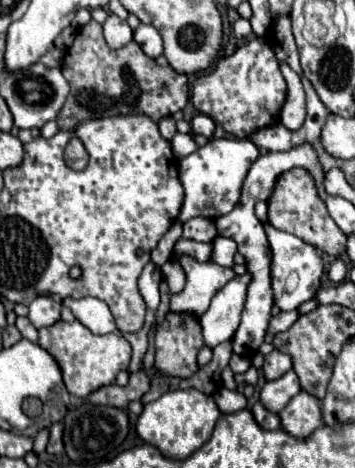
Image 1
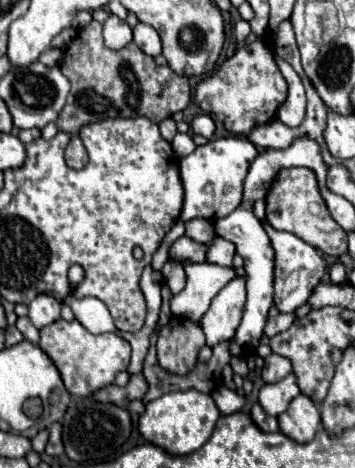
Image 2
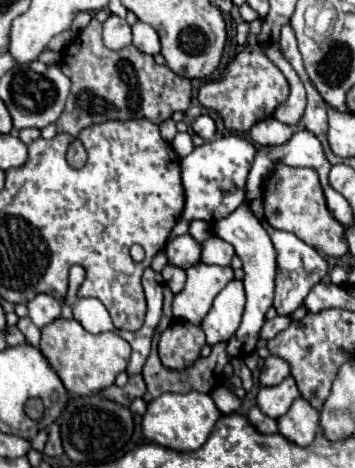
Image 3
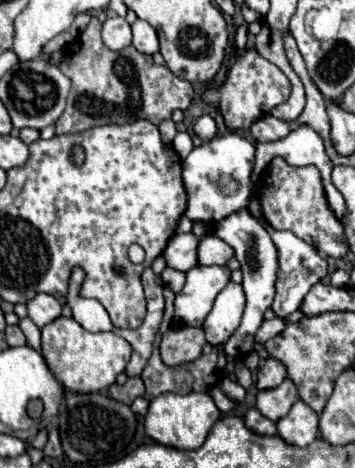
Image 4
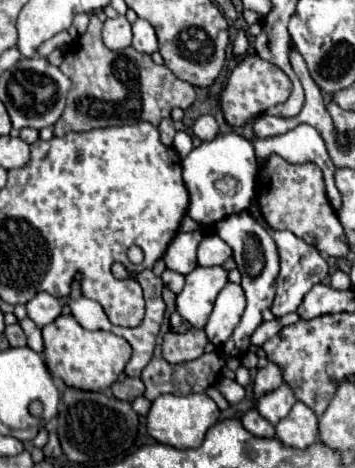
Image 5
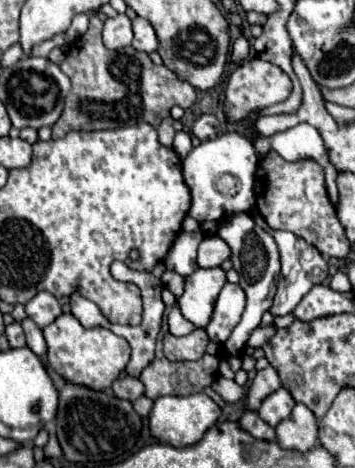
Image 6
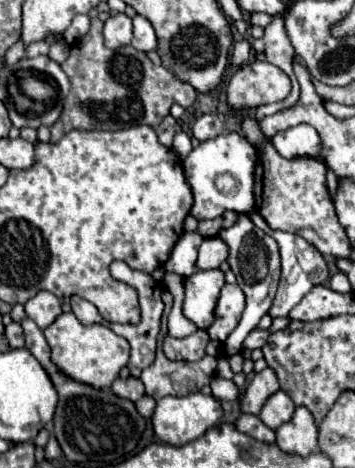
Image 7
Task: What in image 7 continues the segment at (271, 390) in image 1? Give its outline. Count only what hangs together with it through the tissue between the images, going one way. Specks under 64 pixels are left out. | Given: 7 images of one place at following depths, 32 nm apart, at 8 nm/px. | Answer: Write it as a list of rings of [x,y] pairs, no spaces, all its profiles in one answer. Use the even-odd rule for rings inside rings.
[[[278,390],[274,392],[262,406],[262,412],[260,412],[260,420],[264,424],[268,424],[268,428],[276,430],[280,424],[288,422],[292,418],[292,412],[294,412],[294,402],[292,398],[284,392],[284,390]]]

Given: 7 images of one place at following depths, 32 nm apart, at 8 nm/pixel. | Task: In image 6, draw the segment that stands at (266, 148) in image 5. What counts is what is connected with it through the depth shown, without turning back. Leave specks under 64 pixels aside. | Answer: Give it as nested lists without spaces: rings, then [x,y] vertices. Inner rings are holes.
[[[298,124],[286,132],[280,132],[270,138],[258,138],[254,140],[256,154],[264,158],[268,152],[278,152],[284,160],[288,162],[298,162],[298,160],[316,160],[326,174],[326,188],[330,202],[338,206],[338,190],[336,190],[336,168],[328,160],[328,152],[324,148],[322,136],[312,128],[310,124]]]

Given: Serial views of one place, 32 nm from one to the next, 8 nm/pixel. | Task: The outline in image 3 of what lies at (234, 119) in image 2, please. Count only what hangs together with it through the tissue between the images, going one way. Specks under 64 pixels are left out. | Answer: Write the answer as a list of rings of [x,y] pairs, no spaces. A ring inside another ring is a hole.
[[[248,44],[244,46],[234,58],[232,62],[228,62],[220,74],[220,78],[216,80],[206,80],[200,88],[198,88],[198,102],[206,108],[206,110],[214,110],[222,120],[224,120],[224,126],[232,132],[250,132],[250,128],[266,118],[270,118],[276,110],[278,104],[282,104],[284,100],[288,98],[288,82],[284,78],[284,74],[276,68],[276,64],[264,54],[262,46],[260,44]]]

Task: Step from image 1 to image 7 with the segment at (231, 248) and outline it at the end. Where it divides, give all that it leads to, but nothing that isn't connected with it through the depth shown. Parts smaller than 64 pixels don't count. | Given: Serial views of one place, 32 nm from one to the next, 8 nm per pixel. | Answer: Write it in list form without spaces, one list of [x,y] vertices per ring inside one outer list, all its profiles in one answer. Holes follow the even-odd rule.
[[[204,238],[200,252],[198,252],[198,262],[196,266],[200,270],[210,270],[210,268],[218,268],[224,260],[228,258],[228,246],[218,238]]]

